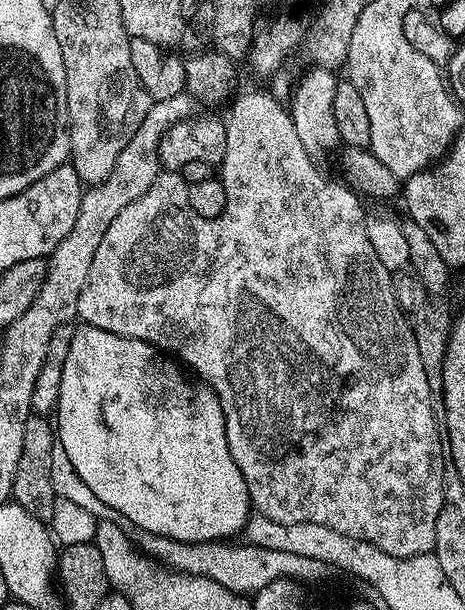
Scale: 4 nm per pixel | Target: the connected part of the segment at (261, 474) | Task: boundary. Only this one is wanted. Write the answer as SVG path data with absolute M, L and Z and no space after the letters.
M265 90L237 93L227 107L228 114L224 118L226 156L222 163L226 208L222 216L196 218L196 235L178 239L176 255L172 258L172 218L168 214L160 214L156 218L156 210L172 202L173 175L161 172L154 185L138 196L134 204L122 208L122 212L114 216L110 228L106 228L106 236L102 236L102 244L98 244L98 252L94 252L94 264L90 264L82 296L78 296L76 313L85 326L148 342L175 356L185 367L192 366L191 373L205 382L222 404L230 456L234 456L234 464L238 464L238 472L242 472L242 480L246 480L255 513L270 516L270 520L278 520L278 524L287 526L322 524L326 528L334 528L334 532L342 532L342 536L366 540L374 544L374 548L390 552L390 556L409 558L433 553L438 512L442 512L446 446L442 441L441 423L434 420L434 408L430 408L430 384L418 356L413 323L404 319L396 303L393 275L382 265L382 260L378 260L370 240L366 240L366 209L361 195L339 181L327 182L324 179L323 172L316 167L319 165L308 155L306 148L302 148L302 140L298 140L289 107L278 102L275 93Z

